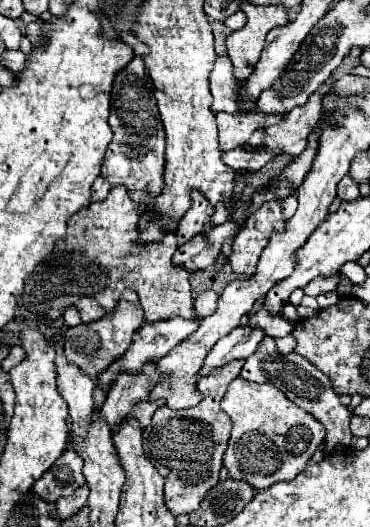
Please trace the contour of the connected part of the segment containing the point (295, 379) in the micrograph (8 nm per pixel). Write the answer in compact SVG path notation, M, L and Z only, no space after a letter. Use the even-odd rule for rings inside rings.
M264 336L264 340L260 342L258 350L246 358L244 366L242 366L242 376L250 382L270 382L274 386L278 386L280 390L284 390L284 394L298 404L300 408L304 408L306 412L310 412L318 422L324 424L326 428L326 442L322 446L325 454L335 454L346 452L352 442L352 434L350 431L350 410L344 408L340 404L338 394L332 390L330 380L326 378L324 372L320 372L318 368L314 368L306 358L298 356L296 352L290 352L288 356L282 356L276 352L276 344L274 338ZM306 376L306 378L304 378Z

